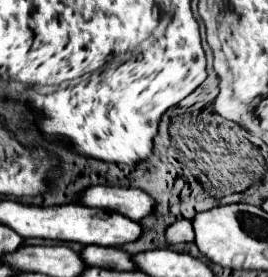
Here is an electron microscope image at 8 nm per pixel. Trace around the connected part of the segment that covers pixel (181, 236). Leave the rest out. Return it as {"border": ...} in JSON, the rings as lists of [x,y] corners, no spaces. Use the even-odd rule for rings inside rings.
{"border":[[[187,219],[175,221],[167,231],[165,237],[169,243],[191,243],[195,241],[195,233],[193,233],[193,225]]]}

